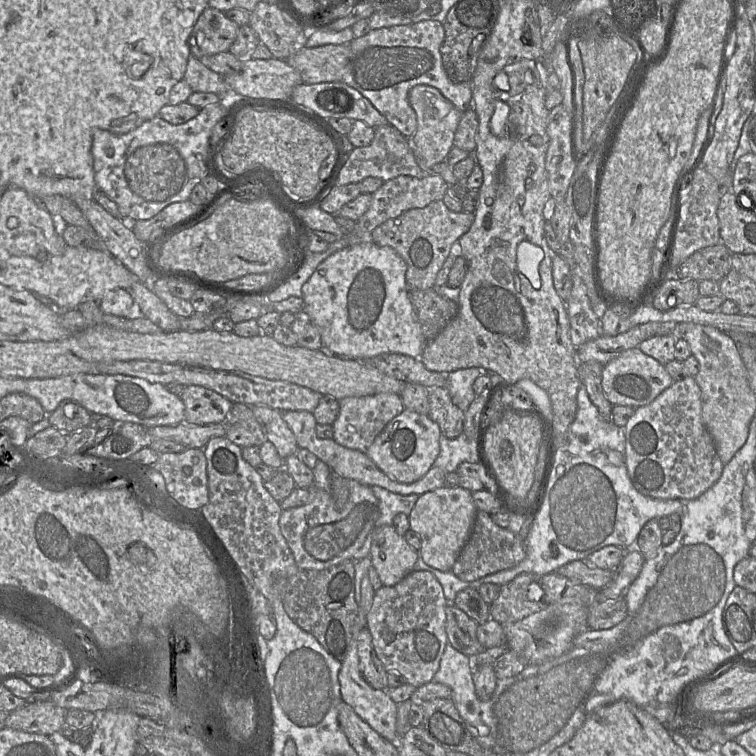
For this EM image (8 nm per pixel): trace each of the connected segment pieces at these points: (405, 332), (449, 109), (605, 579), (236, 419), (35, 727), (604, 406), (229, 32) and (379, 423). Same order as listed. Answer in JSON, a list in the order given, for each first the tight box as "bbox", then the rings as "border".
[{"bbox":[302,240,428,360],"border":[[[364,240],[360,243],[349,244],[322,261],[310,278],[302,286],[302,298],[304,302],[303,311],[309,315],[312,323],[320,330],[322,349],[340,357],[356,360],[369,360],[377,355],[387,353],[404,354],[421,359],[421,355],[428,341],[422,333],[420,323],[418,322],[412,307],[406,283],[406,270],[406,262],[393,248],[389,246],[379,246],[371,240]]]},{"bbox":[408,84,463,166],"border":[[[418,84],[411,88],[408,100],[417,116],[417,128],[411,137],[416,161],[419,156],[427,166],[443,162],[454,146],[454,135],[463,112],[446,99],[437,88],[429,85]]]},{"bbox":[556,558,615,590],"border":[[[587,558],[568,562],[559,567],[556,572],[575,583],[580,583],[598,590],[609,585],[615,575],[615,571],[598,568],[588,561]]]},{"bbox":[225,403,267,448],"border":[[[233,403],[225,419],[225,430],[226,438],[241,448],[260,447],[267,440],[252,407],[243,403]]]},{"bbox":[5,700,66,736],"border":[[[51,700],[25,703],[9,713],[5,727],[50,736],[64,726],[66,713]]]},{"bbox":[578,361,613,421],"border":[[[596,361],[582,362],[578,366],[578,374],[602,418],[612,421],[613,405],[606,397],[602,386],[603,369],[604,365]]]},{"bbox":[189,6,239,59],"border":[[[208,6],[199,16],[189,38],[191,56],[201,59],[229,51],[239,28],[224,12]]]},{"bbox":[332,393,405,452],"border":[[[379,393],[361,397],[345,397],[338,400],[340,410],[332,424],[333,439],[341,446],[366,452],[384,427],[405,408],[400,394]]]}]

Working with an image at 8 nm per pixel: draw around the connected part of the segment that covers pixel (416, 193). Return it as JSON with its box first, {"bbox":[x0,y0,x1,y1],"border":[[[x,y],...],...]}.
{"bbox":[350,175,449,238],"border":[[[400,175],[385,181],[374,193],[372,193],[371,203],[368,210],[356,221],[355,231],[350,233],[360,233],[369,238],[369,234],[385,221],[396,218],[408,210],[424,208],[433,201],[442,200],[448,187],[449,185],[439,175],[427,175],[423,178]]]}

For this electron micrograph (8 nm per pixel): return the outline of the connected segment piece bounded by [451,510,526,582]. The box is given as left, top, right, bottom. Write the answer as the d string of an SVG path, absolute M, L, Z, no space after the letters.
M478 510L471 535L451 571L462 581L471 582L495 572L512 568L526 556L524 541L508 528L498 526L485 511Z

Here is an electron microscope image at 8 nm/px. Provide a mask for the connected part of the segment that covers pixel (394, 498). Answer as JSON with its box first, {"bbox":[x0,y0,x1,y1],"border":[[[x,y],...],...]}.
{"bbox":[371,485,420,528],"border":[[[373,485],[371,488],[378,499],[379,506],[379,517],[374,528],[392,525],[393,519],[398,513],[404,513],[409,516],[420,496],[417,494],[397,494],[378,485]]]}

